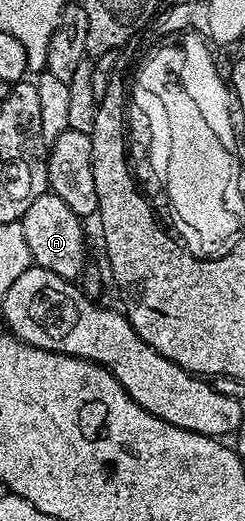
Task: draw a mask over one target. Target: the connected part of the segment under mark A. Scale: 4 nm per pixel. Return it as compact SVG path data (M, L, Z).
M53 191L42 192L33 198L29 210L25 210L22 221L25 234L25 246L29 246L29 254L34 267L44 268L61 278L72 282L78 281L84 275L83 263L87 260L87 242L83 238L84 221Z

